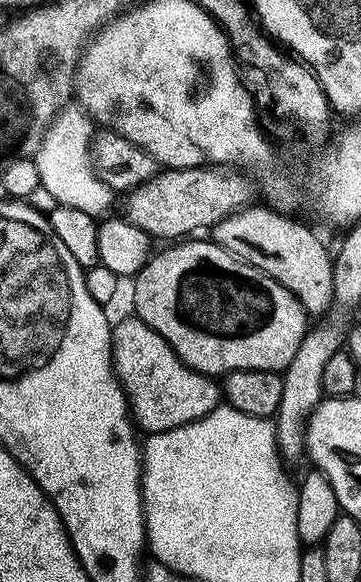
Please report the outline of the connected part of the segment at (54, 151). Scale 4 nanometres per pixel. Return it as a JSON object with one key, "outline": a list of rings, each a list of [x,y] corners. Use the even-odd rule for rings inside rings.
{"outline":[[[72,104],[61,108],[56,114],[48,126],[48,134],[44,136],[40,152],[34,158],[40,183],[43,192],[46,191],[53,197],[53,202],[78,207],[78,211],[93,215],[104,215],[100,213],[111,207],[114,192],[98,177],[90,160],[94,122],[79,104]]]}

